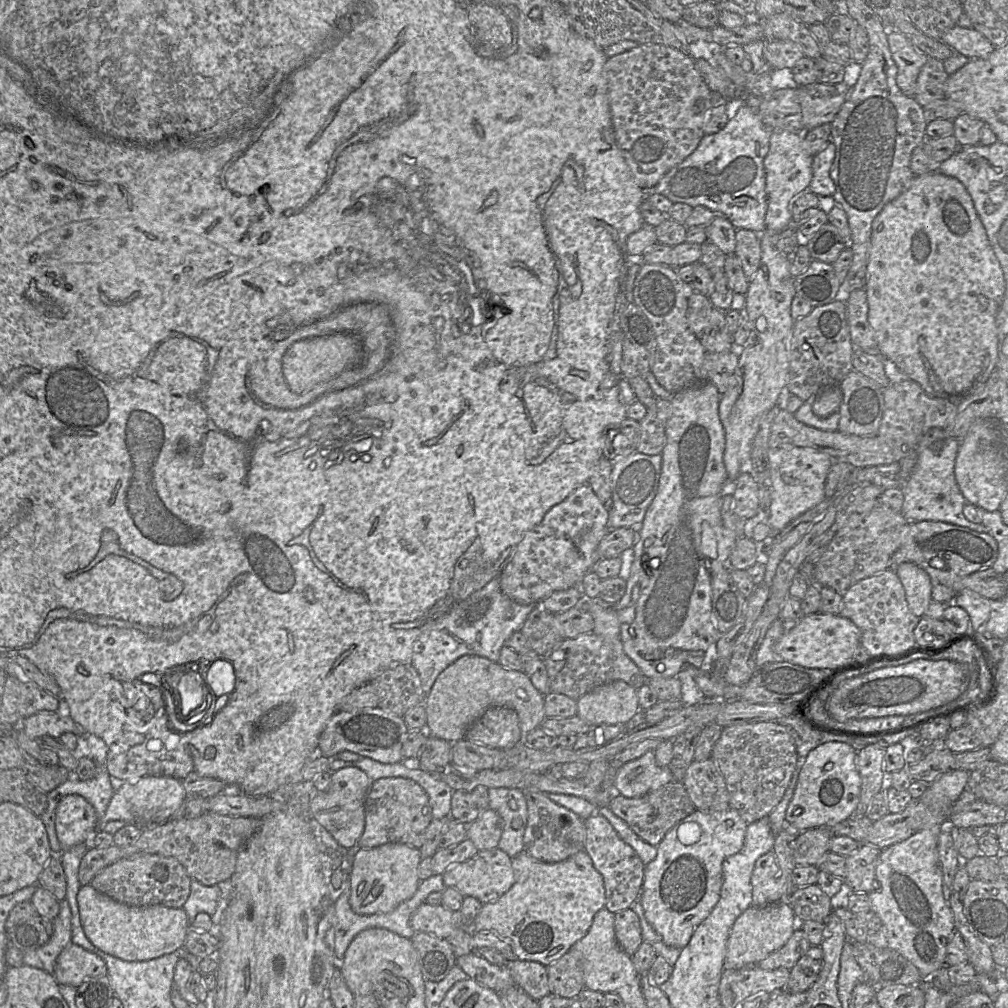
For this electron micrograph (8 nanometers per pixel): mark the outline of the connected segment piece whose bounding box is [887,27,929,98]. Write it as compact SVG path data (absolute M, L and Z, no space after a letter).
M887 27L887 40L897 66L897 85L905 96L914 98L918 75L929 56L893 27Z

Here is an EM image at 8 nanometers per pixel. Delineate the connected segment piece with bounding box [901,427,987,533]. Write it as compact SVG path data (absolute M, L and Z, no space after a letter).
M938 427L929 429L923 435L917 447L915 468L903 485L901 514L908 522L941 521L987 533L987 528L982 523L973 523L963 515L963 507L967 502L959 490L954 474L959 440L954 437L945 439L944 429Z

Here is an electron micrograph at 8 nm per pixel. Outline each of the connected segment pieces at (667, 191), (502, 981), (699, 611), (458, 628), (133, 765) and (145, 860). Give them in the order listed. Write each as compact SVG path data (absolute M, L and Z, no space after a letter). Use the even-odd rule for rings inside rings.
M744 105L725 127L715 134L704 135L697 149L681 163L671 168L651 188L643 188L645 195L661 194L673 203L686 203L691 207L704 206L716 215L724 215L738 229L759 234L765 229L767 211L766 176L764 158L769 151L771 130L762 122L755 109Z
M477 951L458 957L456 965L469 978L497 993L516 985L508 965L492 964Z
M710 381L695 384L674 394L671 400L671 416L666 426L666 444L661 453L663 457L662 470L657 494L646 511L642 523L637 527L637 541L633 545L634 559L630 567L627 580L626 591L620 601L615 604L608 604L600 599L599 604L603 607L611 606L616 611L628 607L635 607L636 617L631 623L620 625L620 639L624 652L639 667L642 674L650 680L652 678L675 677L683 668L692 665L700 668L705 659L705 653L712 645L715 645L720 637L717 631L712 612L712 583L713 583L713 561L724 563L730 555L738 541L738 536L723 524L720 508L721 498L729 489L727 471L724 464L724 451L726 445L725 429L719 417L719 403L722 395L717 387Z
M496 577L423 627L414 643L410 664L418 672L425 694L430 692L438 675L461 656L478 655L498 662L501 648L514 632L522 630L534 607L511 600L502 592Z
M183 735L175 749L167 748L166 738L163 740L155 738L154 744L150 745L149 741L145 747L143 742L142 746L135 747L129 747L126 744L112 744L107 752L106 769L116 783L138 780L144 776L168 776L182 780L194 771L189 746L188 735Z
M135 854L105 867L90 882L98 892L129 906L161 904L183 908L191 890L191 877L174 857L159 854Z

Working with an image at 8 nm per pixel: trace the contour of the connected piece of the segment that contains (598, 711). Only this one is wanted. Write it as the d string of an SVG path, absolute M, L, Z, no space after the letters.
M616 680L577 700L577 716L588 724L626 724L640 710L637 690Z

